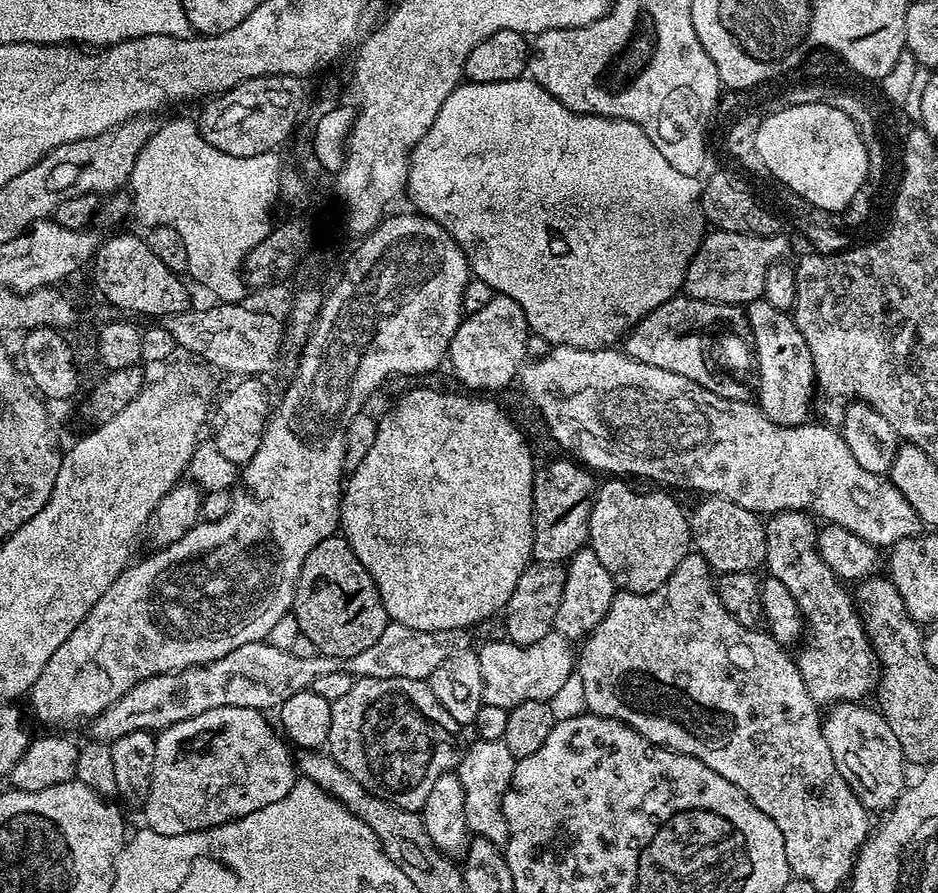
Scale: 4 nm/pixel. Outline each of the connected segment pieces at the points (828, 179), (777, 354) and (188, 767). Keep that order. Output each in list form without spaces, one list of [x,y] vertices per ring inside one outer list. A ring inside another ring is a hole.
[[[792,102],[789,108],[764,116],[758,126],[757,152],[762,167],[785,184],[795,199],[810,202],[827,214],[843,213],[867,178],[867,150],[856,123],[823,102]]]
[[[763,298],[750,301],[746,305],[746,315],[750,329],[750,343],[754,349],[754,380],[756,376],[757,382],[760,383],[760,400],[758,399],[760,411],[766,418],[770,418],[772,422],[778,422],[782,426],[798,426],[809,423],[811,416],[808,415],[811,414],[812,408],[814,412],[814,393],[817,391],[816,375],[808,347],[798,326],[792,321],[789,313],[770,306],[770,302],[766,302]]]
[[[218,706],[218,710],[194,714],[194,718],[186,718],[159,733],[154,750],[154,774],[142,804],[146,827],[167,836],[201,832],[246,814],[254,814],[254,810],[262,810],[262,806],[270,806],[270,802],[286,798],[298,779],[294,752],[289,741],[274,724],[272,729],[271,722],[264,716],[267,715],[259,708]]]

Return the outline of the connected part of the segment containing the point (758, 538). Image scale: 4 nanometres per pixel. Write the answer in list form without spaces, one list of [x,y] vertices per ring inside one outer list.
[[[705,495],[704,500],[690,512],[690,531],[695,551],[700,553],[704,561],[712,567],[713,573],[756,572],[766,564],[766,524],[757,513],[746,510],[746,506],[738,506],[738,502],[730,502],[721,496]]]

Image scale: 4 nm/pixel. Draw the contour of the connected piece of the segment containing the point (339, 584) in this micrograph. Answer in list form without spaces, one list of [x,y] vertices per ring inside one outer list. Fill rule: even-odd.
[[[340,534],[318,542],[318,546],[314,546],[310,554],[306,554],[306,562],[302,562],[302,570],[298,574],[291,613],[297,618],[300,635],[314,642],[319,655],[342,658],[344,661],[354,658],[354,654],[362,654],[362,650],[367,650],[369,646],[374,646],[374,642],[378,642],[382,635],[382,630],[386,630],[390,623],[374,578],[370,578],[366,566],[358,562],[358,554],[354,554],[350,542]]]

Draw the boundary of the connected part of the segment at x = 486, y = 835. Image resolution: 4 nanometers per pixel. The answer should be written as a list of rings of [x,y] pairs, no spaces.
[[[473,739],[473,744],[463,749],[458,765],[458,775],[462,782],[462,790],[466,794],[466,822],[469,833],[473,837],[490,842],[495,848],[504,849],[508,845],[508,827],[506,826],[506,814],[504,813],[504,795],[512,781],[512,775],[516,769],[517,757],[506,750],[503,740],[498,742],[486,742]]]

